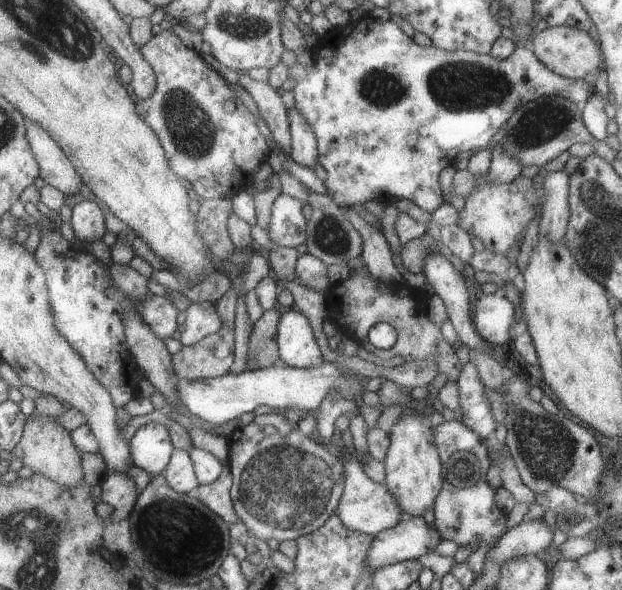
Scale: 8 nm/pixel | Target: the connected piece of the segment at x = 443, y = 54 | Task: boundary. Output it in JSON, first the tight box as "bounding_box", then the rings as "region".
{"bounding_box":[290,16,592,212],"region":[[[372,16],[362,21],[351,22],[346,27],[334,27],[326,36],[320,37],[316,45],[316,59],[311,66],[296,63],[290,67],[290,77],[294,80],[295,106],[300,109],[304,119],[308,119],[316,133],[319,144],[320,164],[327,172],[325,187],[328,187],[334,202],[341,207],[354,207],[358,203],[364,206],[368,201],[376,200],[380,203],[393,202],[398,199],[408,199],[419,209],[433,212],[443,201],[439,185],[439,173],[447,166],[453,165],[456,155],[462,151],[479,152],[489,143],[491,137],[501,129],[510,115],[520,106],[538,100],[539,98],[558,95],[570,102],[583,106],[591,97],[592,87],[584,79],[562,77],[548,71],[534,55],[528,46],[519,46],[508,55],[507,59],[493,59],[489,54],[478,55],[468,51],[446,51],[438,49],[433,44],[430,47],[420,47],[413,39],[407,37],[392,21],[379,21]]]}

